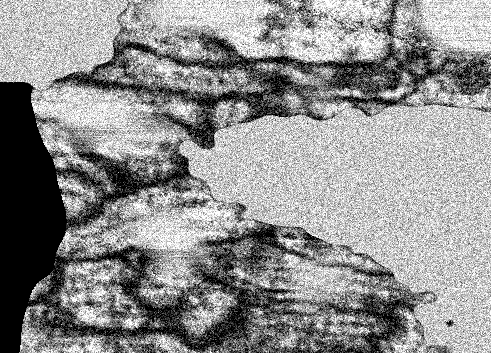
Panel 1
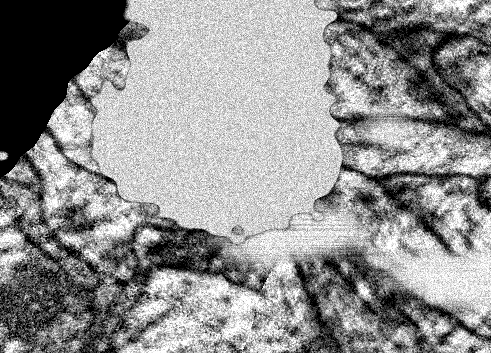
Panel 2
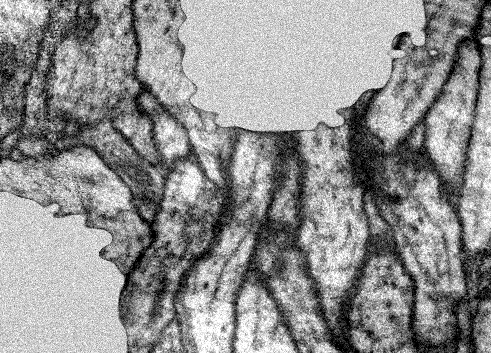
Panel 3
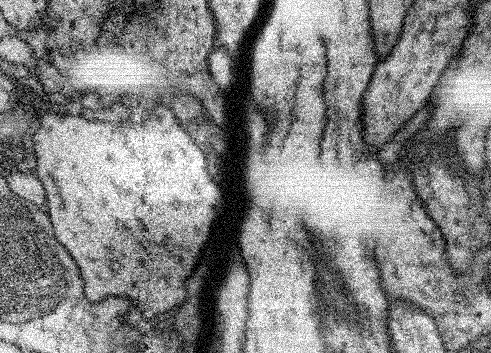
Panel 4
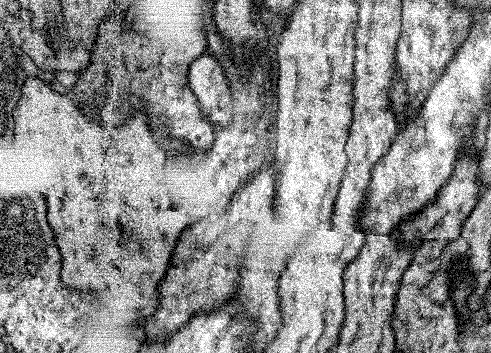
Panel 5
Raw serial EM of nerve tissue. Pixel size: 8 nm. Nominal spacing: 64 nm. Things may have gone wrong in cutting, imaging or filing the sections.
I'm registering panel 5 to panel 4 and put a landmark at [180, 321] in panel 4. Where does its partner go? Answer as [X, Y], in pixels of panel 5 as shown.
[143, 329]

